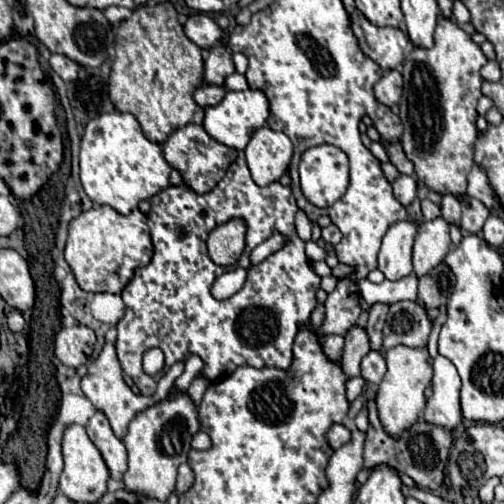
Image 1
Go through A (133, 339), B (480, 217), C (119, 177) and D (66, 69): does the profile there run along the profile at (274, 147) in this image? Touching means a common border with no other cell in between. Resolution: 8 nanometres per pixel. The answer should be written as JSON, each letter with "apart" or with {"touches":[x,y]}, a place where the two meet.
{"A":{"touches":[252,177]},"B":"apart","C":"apart","D":"apart"}

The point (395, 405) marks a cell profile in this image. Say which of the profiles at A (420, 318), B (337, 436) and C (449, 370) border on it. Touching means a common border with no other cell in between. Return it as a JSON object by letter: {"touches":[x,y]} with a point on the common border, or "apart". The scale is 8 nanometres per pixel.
{"A":{"touches":[404,345]},"B":"apart","C":{"touches":[432,373]}}

